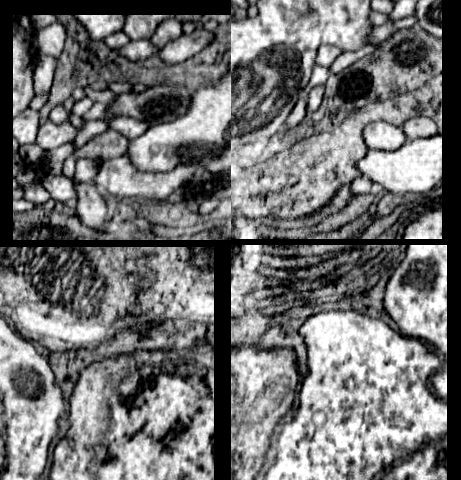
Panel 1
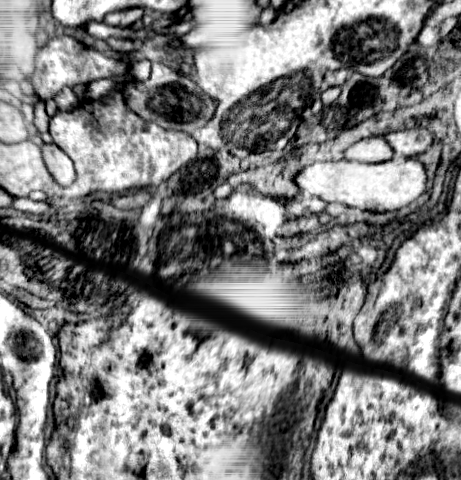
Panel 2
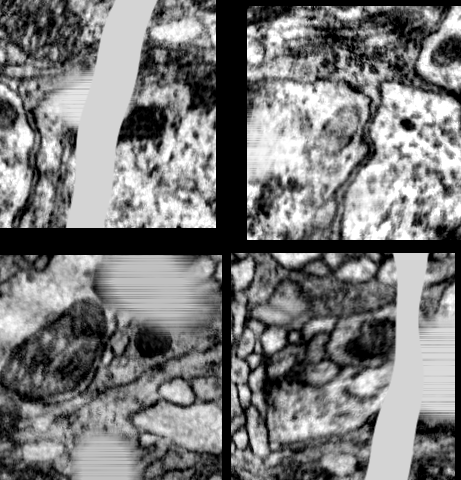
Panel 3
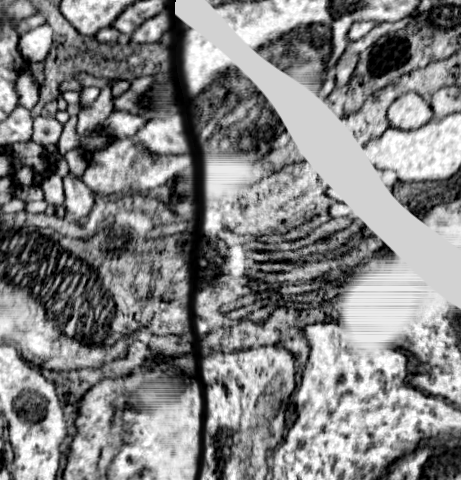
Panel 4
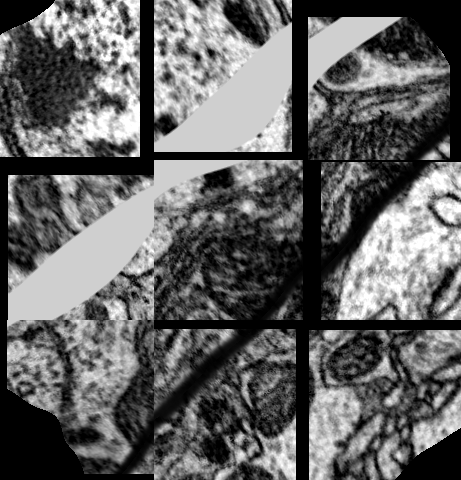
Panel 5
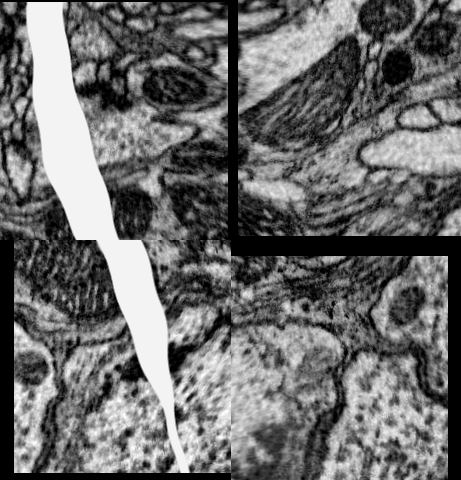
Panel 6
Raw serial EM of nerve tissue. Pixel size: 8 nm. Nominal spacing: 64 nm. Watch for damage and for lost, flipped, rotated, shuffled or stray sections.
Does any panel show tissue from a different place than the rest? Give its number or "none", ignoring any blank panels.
none

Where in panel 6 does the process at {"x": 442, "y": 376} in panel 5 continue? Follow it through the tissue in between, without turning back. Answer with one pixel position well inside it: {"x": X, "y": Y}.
{"x": 118, "y": 14}

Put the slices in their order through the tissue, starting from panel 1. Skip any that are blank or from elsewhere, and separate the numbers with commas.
1, 4, 3, 6, 2, 5

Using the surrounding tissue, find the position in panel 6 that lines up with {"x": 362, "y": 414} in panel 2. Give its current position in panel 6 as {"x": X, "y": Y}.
{"x": 383, "y": 449}

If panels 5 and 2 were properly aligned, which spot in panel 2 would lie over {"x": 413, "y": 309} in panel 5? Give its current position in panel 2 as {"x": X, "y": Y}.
{"x": 119, "y": 100}

